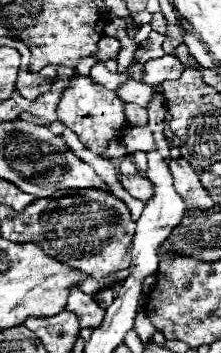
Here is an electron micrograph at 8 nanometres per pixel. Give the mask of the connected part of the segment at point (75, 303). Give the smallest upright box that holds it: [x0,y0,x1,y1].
[65,286,105,328]

